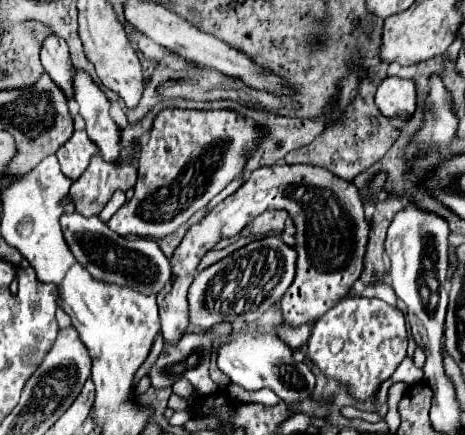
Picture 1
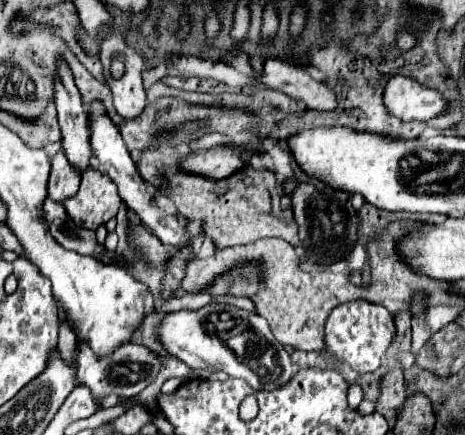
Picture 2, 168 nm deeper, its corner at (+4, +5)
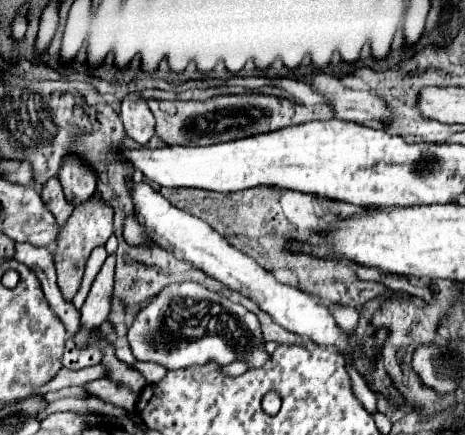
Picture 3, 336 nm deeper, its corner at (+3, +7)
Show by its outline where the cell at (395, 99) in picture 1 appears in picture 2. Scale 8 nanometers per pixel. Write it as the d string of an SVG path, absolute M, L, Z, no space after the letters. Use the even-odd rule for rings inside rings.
M395 77L385 87L385 107L403 121L429 121L449 109L447 99L409 77Z

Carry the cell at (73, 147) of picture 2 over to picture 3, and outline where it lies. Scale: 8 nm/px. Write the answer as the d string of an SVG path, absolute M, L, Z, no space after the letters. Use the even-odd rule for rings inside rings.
M70 157L70 161L62 161L58 177L64 187L66 199L74 205L86 201L96 191L94 169L86 169L86 165L82 165L82 161L74 161L74 157Z

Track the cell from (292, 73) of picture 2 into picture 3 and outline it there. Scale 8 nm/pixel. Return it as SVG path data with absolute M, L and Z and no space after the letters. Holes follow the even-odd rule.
M314 73L310 77L300 77L298 81L310 85L314 91L324 95L334 111L334 117L338 119L370 127L382 127L382 123L390 115L386 103L380 97L372 95L370 91L348 89L334 75Z

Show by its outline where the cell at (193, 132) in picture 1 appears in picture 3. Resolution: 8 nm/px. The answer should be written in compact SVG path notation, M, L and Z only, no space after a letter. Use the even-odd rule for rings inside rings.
M112 253L104 261L100 273L96 275L96 279L92 283L92 289L80 309L82 331L74 337L76 347L86 347L90 329L98 327L110 315L110 301L112 301L112 287L114 287L114 265L116 265L116 255Z

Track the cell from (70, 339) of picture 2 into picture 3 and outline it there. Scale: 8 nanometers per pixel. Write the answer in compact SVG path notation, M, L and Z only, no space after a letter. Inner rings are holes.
M96 379L84 385L86 391L94 393L96 397L104 399L106 403L112 403L116 407L124 407L124 409L134 409L138 395L134 395L128 387L120 387L116 383L112 383L110 379Z

